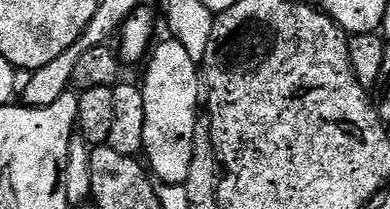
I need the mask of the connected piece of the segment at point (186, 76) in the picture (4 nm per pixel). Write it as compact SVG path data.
M172 40L160 42L152 47L148 55L149 67L145 70L145 82L141 86L143 108L147 108L143 158L158 183L180 186L187 180L187 172L191 172L195 124L199 117L197 101L203 98L203 78L198 62L191 60L183 44Z

